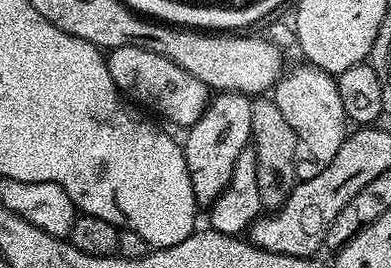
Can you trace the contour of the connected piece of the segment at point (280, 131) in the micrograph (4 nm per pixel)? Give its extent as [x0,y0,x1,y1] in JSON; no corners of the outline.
[250,97,300,213]

